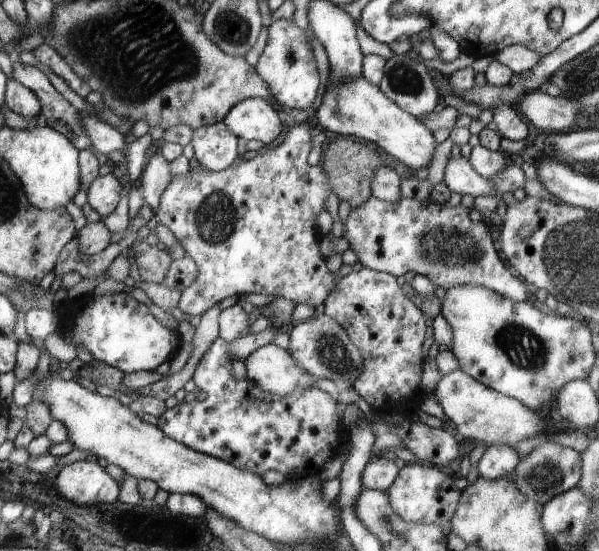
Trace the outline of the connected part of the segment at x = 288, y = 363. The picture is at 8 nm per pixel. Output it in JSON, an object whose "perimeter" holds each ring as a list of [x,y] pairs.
{"perimeter":[[[268,343],[259,347],[255,352],[250,353],[244,360],[244,364],[247,367],[246,379],[256,383],[271,394],[285,396],[291,394],[297,387],[317,388],[315,382],[318,379],[299,366],[288,350],[275,344]]]}

